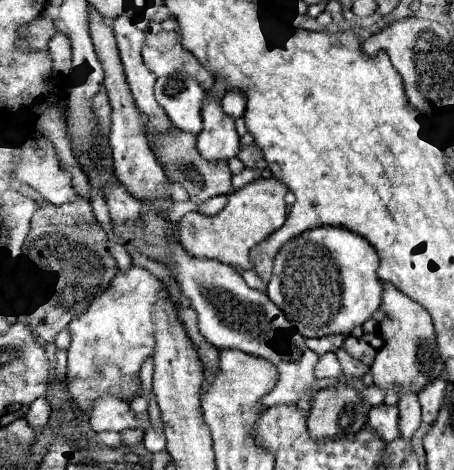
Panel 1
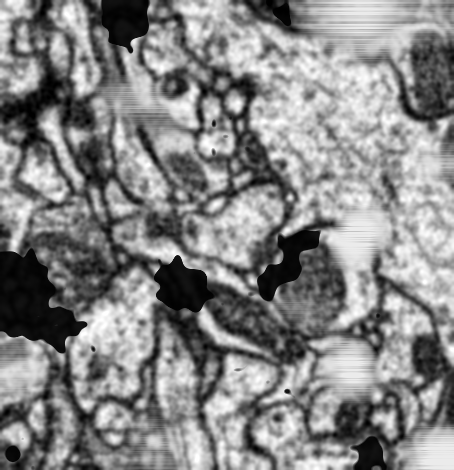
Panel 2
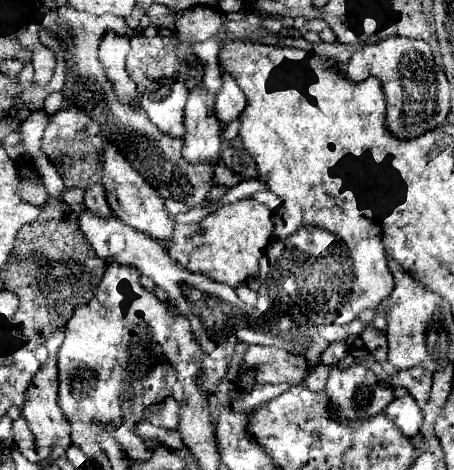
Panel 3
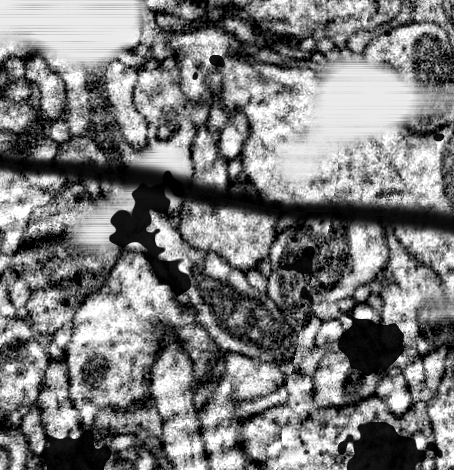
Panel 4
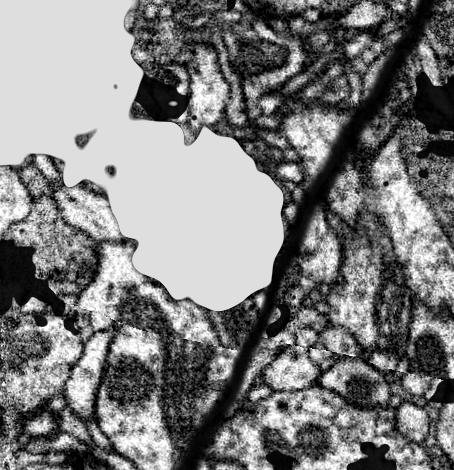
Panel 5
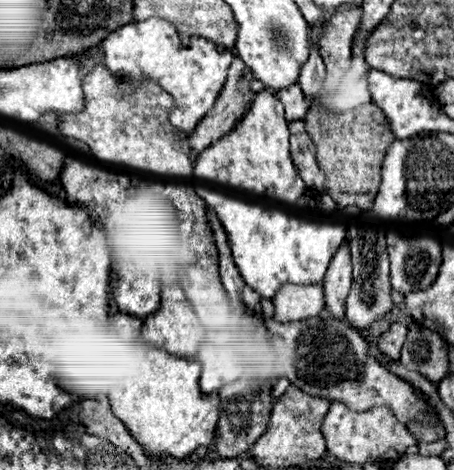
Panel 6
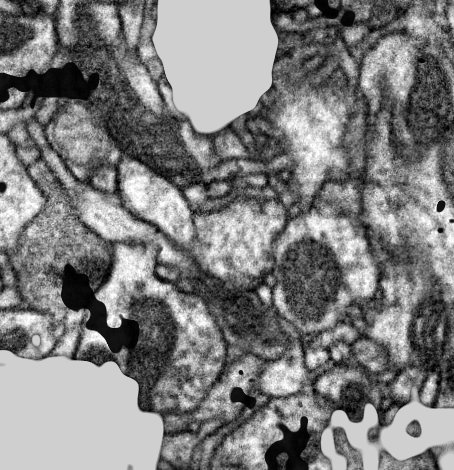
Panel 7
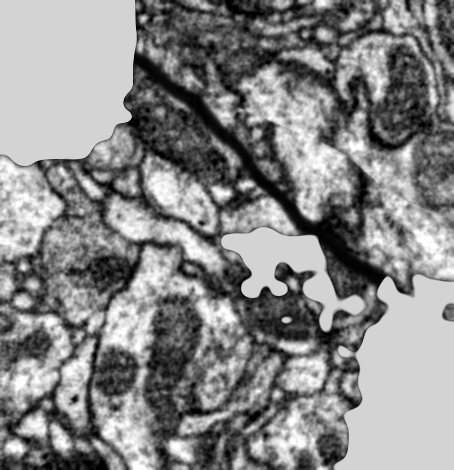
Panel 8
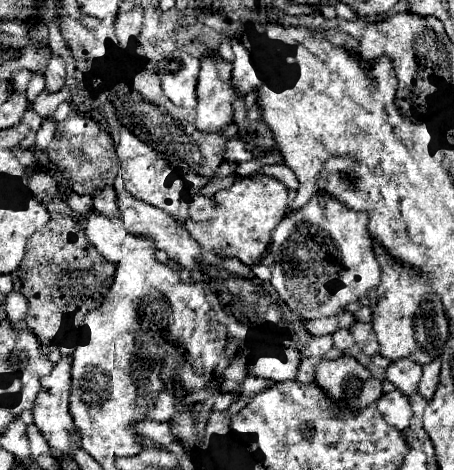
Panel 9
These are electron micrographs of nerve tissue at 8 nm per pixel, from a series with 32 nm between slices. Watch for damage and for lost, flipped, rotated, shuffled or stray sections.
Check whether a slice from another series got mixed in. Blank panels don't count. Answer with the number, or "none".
6

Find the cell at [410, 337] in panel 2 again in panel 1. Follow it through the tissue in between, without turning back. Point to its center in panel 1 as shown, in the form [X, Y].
[411, 359]

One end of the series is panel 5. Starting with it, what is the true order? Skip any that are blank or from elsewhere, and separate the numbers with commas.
5, 7, 8, 9, 3, 4, 2, 1

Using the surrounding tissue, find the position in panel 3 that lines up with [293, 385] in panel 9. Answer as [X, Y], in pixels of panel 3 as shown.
[305, 391]

